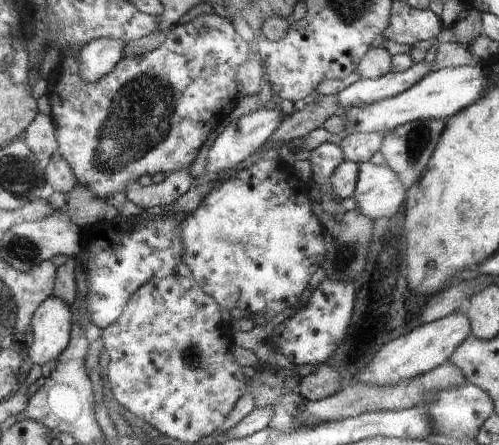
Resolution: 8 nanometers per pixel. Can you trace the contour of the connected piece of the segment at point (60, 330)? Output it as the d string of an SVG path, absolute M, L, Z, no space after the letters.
M56 296L48 298L36 312L32 324L29 351L31 360L42 366L58 362L72 340L72 310Z

